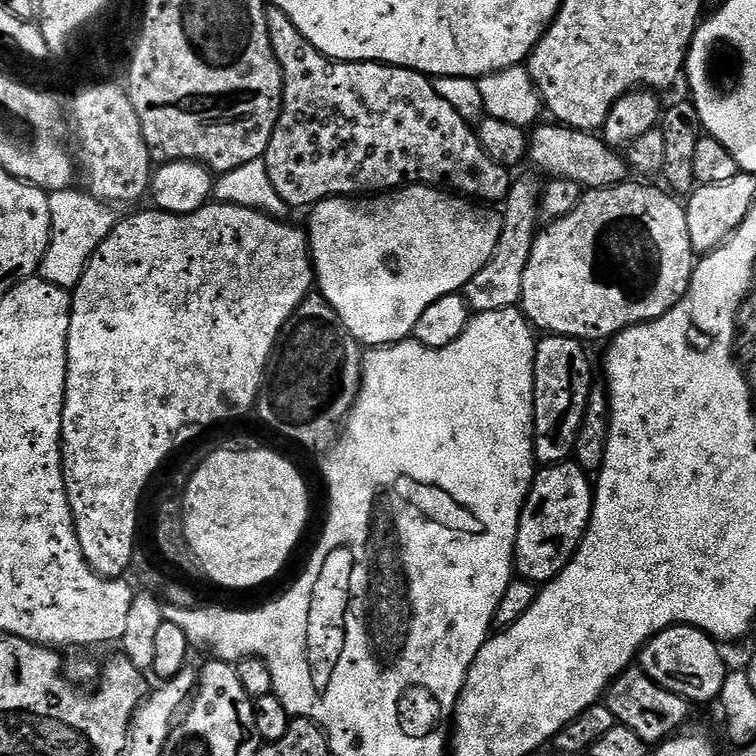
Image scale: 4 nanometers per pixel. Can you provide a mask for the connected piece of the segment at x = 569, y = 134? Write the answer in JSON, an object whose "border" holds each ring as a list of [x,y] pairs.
{"border":[[[559,122],[551,123],[533,127],[528,145],[530,160],[542,171],[549,172],[549,177],[578,182],[585,190],[613,188],[629,179],[629,161],[617,149],[610,147],[603,135],[582,132],[579,128],[570,128]]]}

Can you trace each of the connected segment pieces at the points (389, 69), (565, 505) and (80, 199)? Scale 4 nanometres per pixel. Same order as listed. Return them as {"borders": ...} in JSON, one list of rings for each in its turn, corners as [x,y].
{"borders":[[[[268,8],[268,29],[270,30],[270,42],[274,50],[280,69],[284,75],[284,104],[280,108],[280,117],[276,123],[274,134],[268,143],[268,149],[262,159],[266,162],[266,170],[270,170],[270,182],[274,182],[274,190],[282,194],[289,209],[311,209],[312,205],[328,200],[332,196],[359,197],[361,194],[383,194],[397,188],[406,188],[409,184],[426,184],[434,188],[443,188],[453,194],[459,194],[465,198],[471,198],[476,202],[504,202],[508,192],[512,188],[513,177],[509,169],[503,168],[498,162],[494,162],[486,154],[486,150],[480,144],[477,129],[469,121],[438,94],[433,81],[422,72],[416,72],[412,68],[396,68],[392,64],[378,64],[375,62],[341,62],[324,56],[312,43],[300,33],[298,26],[290,22],[290,18],[282,10]]],[[[565,462],[541,467],[520,515],[515,571],[523,579],[532,580],[538,586],[554,579],[578,550],[592,517],[593,503],[593,481],[579,464]]],[[[65,190],[59,193],[58,200],[61,200],[64,205],[61,208],[59,205],[52,209],[50,242],[38,273],[39,279],[69,290],[75,289],[80,275],[86,270],[86,266],[98,250],[98,246],[103,242],[104,237],[110,235],[118,223],[118,216],[112,213],[115,211],[106,210],[105,205],[101,201],[95,200],[87,191],[76,191]]]]}

